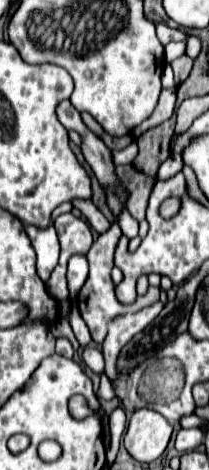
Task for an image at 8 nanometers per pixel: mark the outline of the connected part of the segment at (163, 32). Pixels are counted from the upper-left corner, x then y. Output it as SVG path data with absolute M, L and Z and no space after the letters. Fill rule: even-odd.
M157 24L157 38L159 38L163 44L169 44L171 40L185 40L187 36L185 36L181 30L169 28L167 24Z

